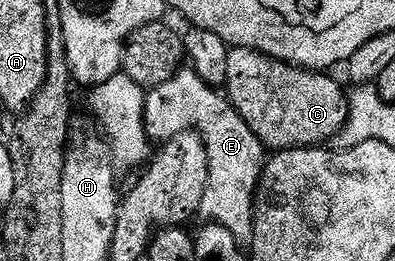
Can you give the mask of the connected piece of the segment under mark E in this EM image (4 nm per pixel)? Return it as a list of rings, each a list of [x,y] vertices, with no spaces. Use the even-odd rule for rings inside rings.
[[[181,68],[171,80],[147,94],[144,114],[147,137],[164,142],[183,131],[197,130],[206,143],[208,178],[200,217],[229,228],[240,245],[248,245],[254,230],[259,182],[267,163],[267,149],[224,93],[205,84],[197,70]]]

